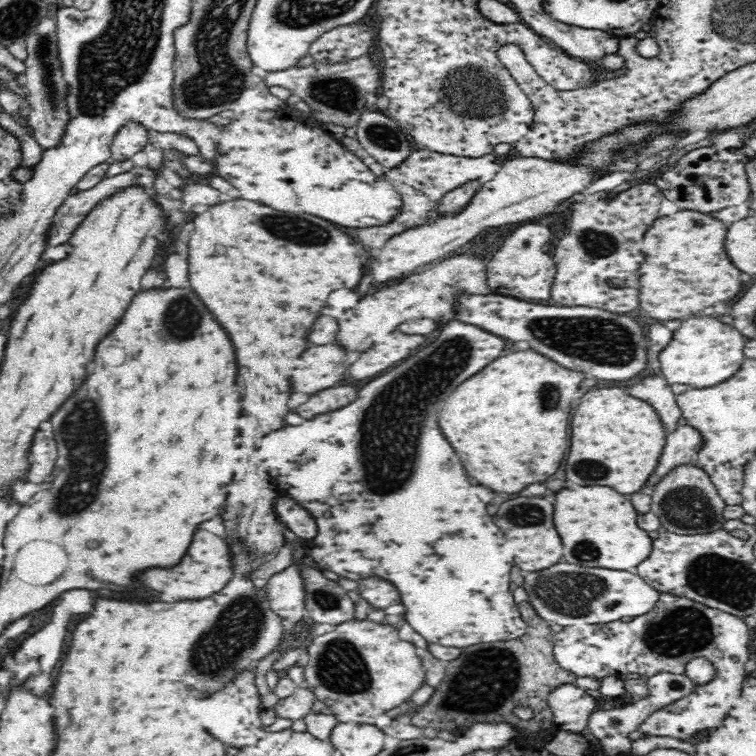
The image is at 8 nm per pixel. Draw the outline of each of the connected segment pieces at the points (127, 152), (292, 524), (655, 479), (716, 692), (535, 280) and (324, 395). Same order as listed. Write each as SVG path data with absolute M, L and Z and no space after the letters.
M127 122L116 132L111 145L110 161L123 161L133 157L149 144L150 130L140 122Z
M280 498L276 502L276 516L283 526L292 530L297 537L311 540L318 534L318 523L308 509L290 498Z
M680 425L674 432L667 434L660 460L654 468L650 478L646 480L646 486L642 491L650 493L654 486L666 478L672 470L678 466L689 465L695 462L696 453L701 449L702 439L690 425Z
M662 593L653 610L636 618L608 622L602 625L564 627L561 632L553 633L553 656L556 663L580 678L594 678L601 681L608 676L624 680L626 674L647 674L649 677L661 672L684 673L688 663L696 658L706 658L714 664L717 674L710 683L700 684L692 697L678 699L674 703L653 710L638 730L647 736L692 740L698 734L709 732L723 726L724 720L735 708L742 685L747 674L745 664L750 656L751 628L744 620L722 610L706 607L688 598Z
M524 224L510 238L506 238L504 246L487 263L486 277L488 277L491 297L503 294L525 301L543 301L551 298L555 266L553 258L548 254L550 252L548 240L550 240L550 232L546 226L540 226L540 224Z
M338 385L338 388L316 392L306 404L298 406L298 412L304 418L314 418L314 416L326 414L330 410L340 410L342 406L348 406L350 402L354 402L354 398L358 398L356 388Z

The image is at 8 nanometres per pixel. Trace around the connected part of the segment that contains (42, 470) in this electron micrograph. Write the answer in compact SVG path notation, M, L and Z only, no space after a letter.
M38 428L34 432L34 442L30 444L28 458L30 458L30 466L26 470L25 478L32 482L46 480L56 460L56 442L54 442L54 434L50 428L48 430Z

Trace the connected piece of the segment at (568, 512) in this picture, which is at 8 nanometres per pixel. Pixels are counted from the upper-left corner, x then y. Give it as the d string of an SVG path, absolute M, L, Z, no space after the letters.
M578 486L574 490L564 488L562 492L556 492L554 502L554 526L562 538L564 550L562 558L565 563L610 569L610 570L635 570L652 550L653 542L645 530L640 530L637 525L636 510L632 508L630 500L622 494L614 492L608 486Z

